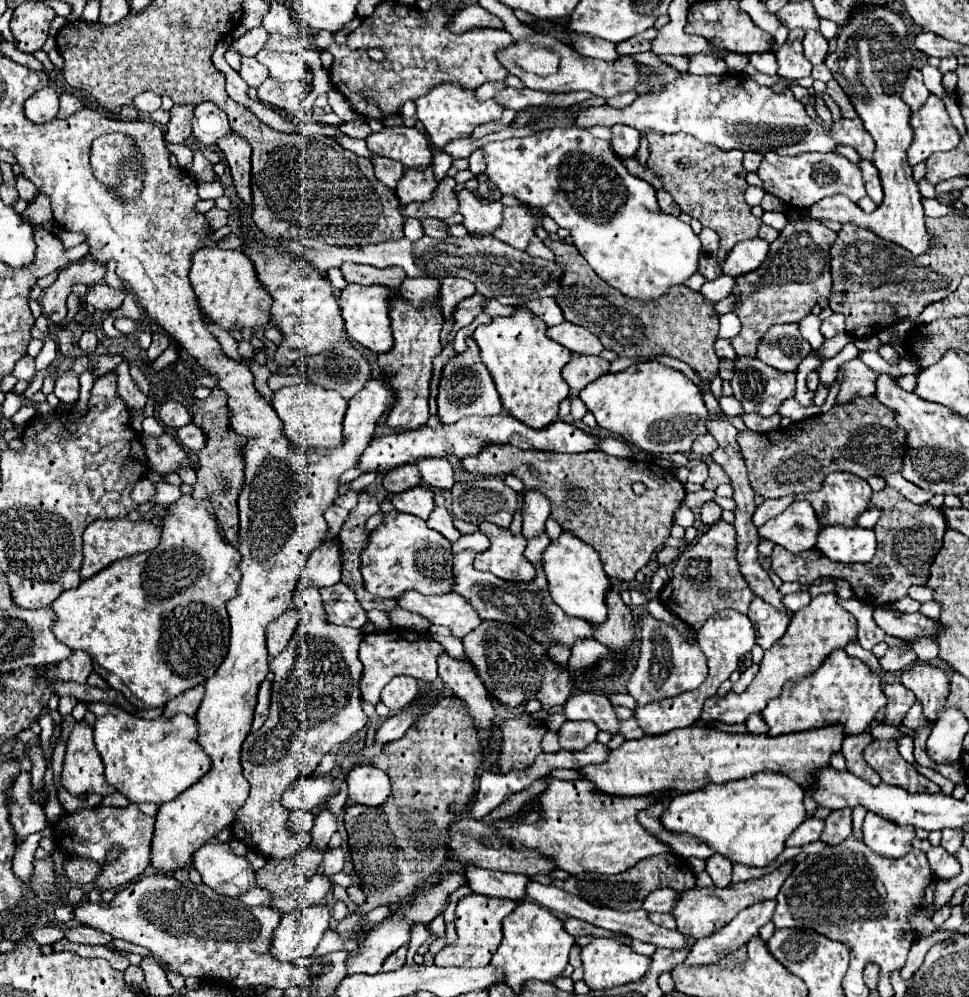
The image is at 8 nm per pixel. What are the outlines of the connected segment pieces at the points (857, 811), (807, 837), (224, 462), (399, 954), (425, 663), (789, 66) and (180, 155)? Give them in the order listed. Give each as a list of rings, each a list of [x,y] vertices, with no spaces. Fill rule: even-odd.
[[[861,806],[853,808],[853,816],[851,816],[853,818],[853,836],[859,838],[859,840],[861,840],[861,824],[863,824],[865,814],[867,814],[867,810],[863,810]]]
[[[807,818],[789,838],[787,838],[787,846],[803,846],[809,842],[819,840],[821,832],[825,828],[825,822],[819,818]]]
[[[213,388],[211,396],[205,400],[191,402],[193,422],[207,434],[207,446],[197,454],[197,484],[193,486],[195,500],[209,500],[215,518],[223,528],[223,534],[231,546],[239,546],[239,512],[237,496],[243,486],[243,438],[229,430],[229,412],[227,412],[227,394],[221,388]]]
[[[403,946],[403,948],[399,948],[395,954],[391,954],[391,956],[385,960],[385,964],[383,964],[381,972],[399,970],[399,966],[403,966],[403,964],[405,964],[405,956],[407,956],[407,946]]]
[[[393,628],[392,631],[374,632],[364,635],[359,647],[359,658],[363,664],[361,676],[361,696],[371,704],[379,704],[379,694],[383,686],[393,676],[413,676],[421,682],[437,680],[437,658],[445,654],[445,648],[429,634],[422,634],[405,629]]]
[[[791,30],[787,42],[775,50],[775,58],[779,64],[777,74],[783,78],[805,78],[811,76],[811,62],[803,54],[803,30]]]
[[[167,144],[167,150],[173,156],[177,156],[177,162],[183,170],[187,170],[191,166],[191,162],[193,162],[193,150],[191,148],[187,148],[185,144]]]

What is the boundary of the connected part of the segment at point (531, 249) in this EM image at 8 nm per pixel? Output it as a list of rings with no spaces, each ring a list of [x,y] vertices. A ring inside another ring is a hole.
[[[537,236],[531,238],[531,246],[527,246],[525,252],[531,254],[531,256],[535,256],[535,258],[545,258],[545,260],[553,260],[555,258],[555,254]]]

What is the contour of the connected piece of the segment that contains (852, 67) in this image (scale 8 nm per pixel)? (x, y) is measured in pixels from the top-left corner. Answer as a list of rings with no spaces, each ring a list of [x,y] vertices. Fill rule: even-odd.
[[[865,6],[847,26],[843,26],[841,36],[837,40],[837,50],[825,58],[825,66],[833,72],[833,78],[839,86],[847,92],[849,100],[853,102],[863,126],[875,140],[875,154],[873,164],[879,170],[883,187],[883,202],[877,206],[875,212],[863,214],[849,198],[829,196],[817,202],[807,210],[799,210],[813,218],[827,218],[841,224],[857,224],[883,240],[897,242],[911,254],[919,256],[931,248],[931,238],[923,222],[923,206],[919,186],[913,180],[911,166],[907,164],[907,148],[913,140],[913,132],[909,126],[911,108],[901,100],[903,82],[913,66],[913,54],[909,48],[909,34],[907,24],[895,12],[885,6]]]

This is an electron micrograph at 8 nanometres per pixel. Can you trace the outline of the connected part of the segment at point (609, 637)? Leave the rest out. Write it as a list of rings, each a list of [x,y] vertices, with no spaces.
[[[611,586],[607,592],[607,622],[603,626],[593,626],[593,638],[607,648],[627,648],[631,646],[635,628],[629,606],[619,596],[619,590]]]

